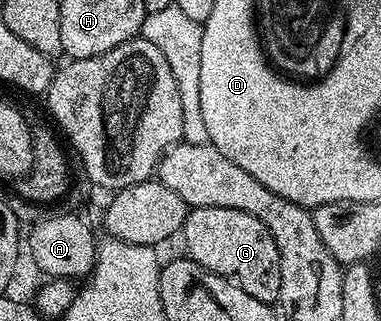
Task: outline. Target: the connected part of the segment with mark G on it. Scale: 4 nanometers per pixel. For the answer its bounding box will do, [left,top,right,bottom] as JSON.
[184,207,281,303]

